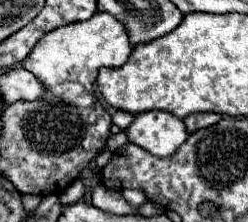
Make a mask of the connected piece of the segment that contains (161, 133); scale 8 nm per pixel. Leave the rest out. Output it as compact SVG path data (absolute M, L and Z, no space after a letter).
M167 111L139 113L125 133L131 143L141 145L157 157L173 155L189 137L185 123Z

